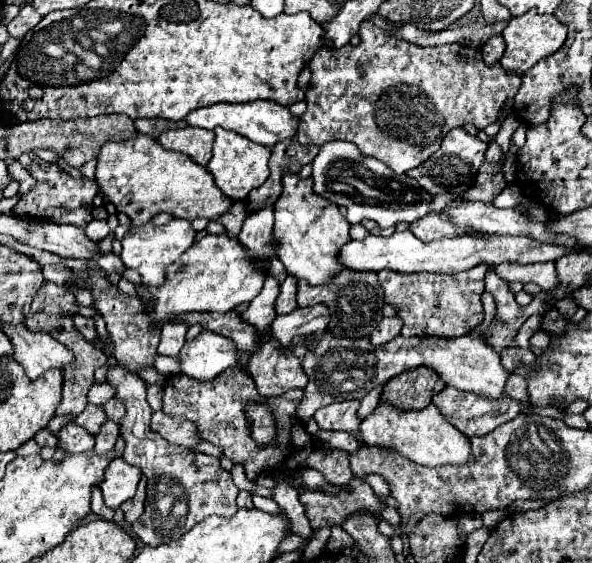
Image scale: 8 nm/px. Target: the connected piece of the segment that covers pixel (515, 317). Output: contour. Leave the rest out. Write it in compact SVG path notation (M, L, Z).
M489 272L485 276L485 284L487 284L487 290L493 294L495 304L497 304L495 318L491 320L489 328L483 334L485 342L497 352L503 352L507 348L517 348L515 336L517 336L519 328L523 326L527 316L541 312L541 306L545 306L545 294L547 292L543 290L541 294L533 296L531 304L523 308L515 302L515 296L511 294L507 282L501 280L495 272Z

